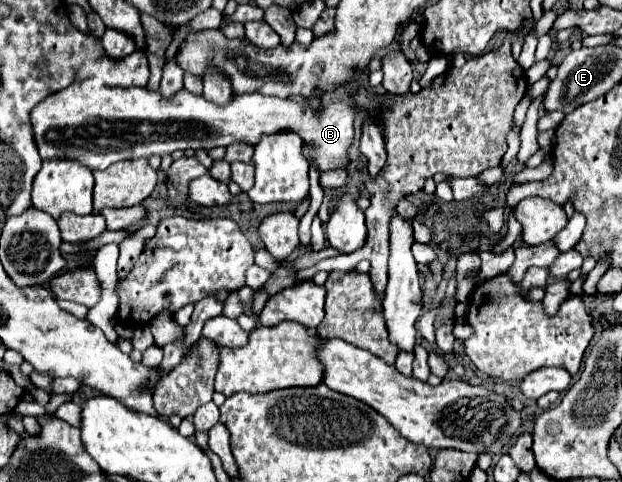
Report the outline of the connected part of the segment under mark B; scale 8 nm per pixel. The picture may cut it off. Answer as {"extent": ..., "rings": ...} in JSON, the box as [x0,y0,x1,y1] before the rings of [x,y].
{"extent":[31,79,355,173],"rings":[[[93,79],[71,83],[69,87],[43,99],[31,111],[31,127],[33,127],[39,155],[43,159],[79,159],[79,163],[89,165],[89,169],[105,169],[125,159],[139,159],[139,157],[149,159],[151,155],[163,157],[177,149],[185,151],[185,149],[227,147],[235,141],[255,147],[261,141],[261,135],[291,131],[291,133],[299,133],[299,137],[303,139],[301,151],[311,165],[315,165],[321,173],[335,171],[349,165],[349,147],[353,145],[353,137],[355,137],[353,121],[355,121],[355,105],[349,101],[331,101],[327,105],[311,107],[309,103],[297,103],[291,99],[249,93],[249,95],[233,95],[231,103],[221,107],[185,89],[173,95],[171,99],[165,99],[161,97],[159,91],[147,91],[139,87],[131,87],[131,89],[107,87],[107,85],[97,85]]]}

